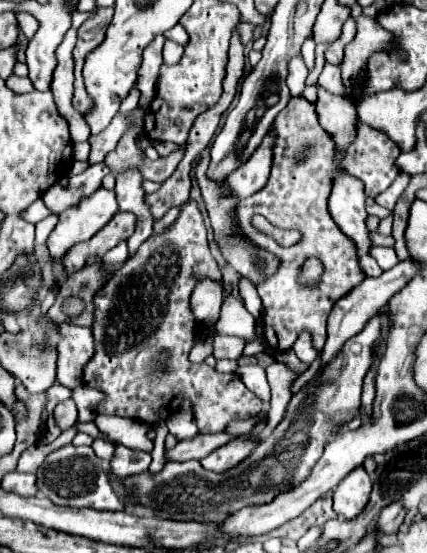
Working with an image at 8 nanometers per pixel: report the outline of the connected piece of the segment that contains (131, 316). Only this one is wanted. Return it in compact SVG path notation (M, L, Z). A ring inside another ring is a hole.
M190 199L182 205L176 221L166 227L164 233L146 239L136 251L136 255L132 255L120 269L116 269L108 285L104 285L104 289L100 289L100 293L96 295L96 321L92 325L92 333L96 339L96 355L84 367L84 385L96 387L106 393L98 415L126 415L130 419L154 425L156 421L174 415L176 407L184 399L190 399L200 433L220 433L226 431L230 421L248 419L264 407L262 401L246 389L237 374L222 375L216 373L212 367L202 367L188 361L188 351L192 349L196 337L196 319L190 313L188 301L194 285L204 275L212 279L222 277L214 257L210 255L202 213L196 201ZM162 351L170 353L164 371L158 369L160 363L156 361Z

